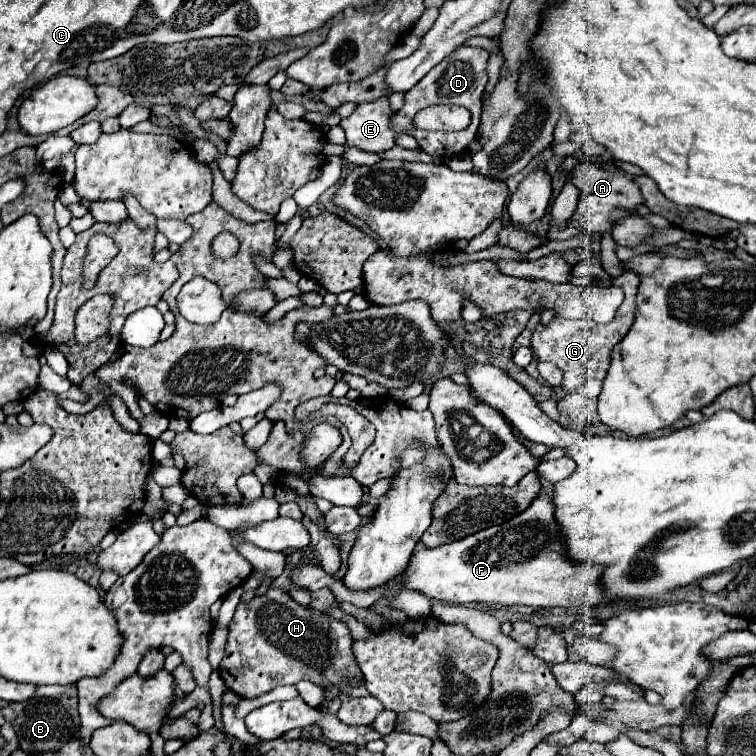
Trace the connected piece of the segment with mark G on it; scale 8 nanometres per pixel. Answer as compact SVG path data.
M625 270L621 276L611 278L613 286L619 286L625 292L625 300L619 306L619 312L615 314L615 320L609 324L597 324L597 328L581 326L581 320L565 320L557 318L551 320L547 326L537 326L531 338L531 348L539 362L553 362L563 372L563 388L567 392L573 392L577 386L581 386L585 380L595 378L603 380L607 376L607 368L611 366L611 350L615 344L623 340L623 336L629 332L633 318L635 318L635 294L639 288L639 274Z

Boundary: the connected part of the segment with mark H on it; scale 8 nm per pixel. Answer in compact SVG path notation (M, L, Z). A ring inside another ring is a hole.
M269 586L265 594L237 606L233 620L229 622L229 642L225 648L227 656L221 660L219 674L227 682L227 688L243 698L257 698L277 686L295 685L299 680L309 680L323 688L329 688L331 684L343 684L347 678L351 678L351 684L357 684L361 670L357 668L355 656L347 642L353 642L347 624L315 608L297 604L283 588Z

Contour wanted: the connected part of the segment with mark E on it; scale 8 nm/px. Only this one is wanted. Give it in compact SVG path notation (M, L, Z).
M389 96L359 104L349 118L341 120L341 128L347 134L345 148L353 146L365 152L385 152L393 148L399 132L391 126L391 116Z

